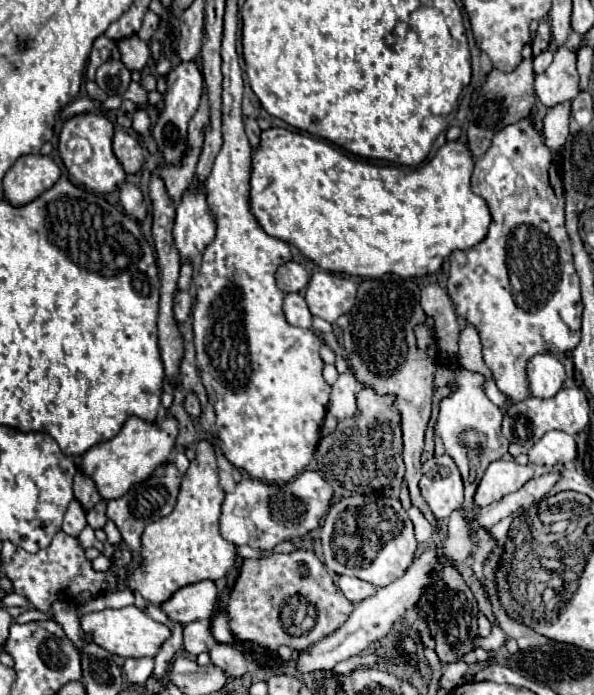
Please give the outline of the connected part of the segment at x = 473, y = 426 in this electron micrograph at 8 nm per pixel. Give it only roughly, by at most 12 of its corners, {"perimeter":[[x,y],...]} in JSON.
{"perimeter":[[456,370],[458,390],[440,402],[436,434],[475,506],[488,464],[508,452],[502,412],[482,374]]}

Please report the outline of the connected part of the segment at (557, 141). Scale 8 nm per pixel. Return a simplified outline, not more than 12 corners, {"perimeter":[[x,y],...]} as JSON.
{"perimeter":[[570,102],[548,110],[542,134],[552,150],[568,136]]}

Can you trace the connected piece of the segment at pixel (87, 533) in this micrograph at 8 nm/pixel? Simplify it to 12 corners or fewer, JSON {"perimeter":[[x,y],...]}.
{"perimeter":[[90,526],[78,534],[80,546],[97,548],[101,553],[104,544],[96,540],[94,530]]}

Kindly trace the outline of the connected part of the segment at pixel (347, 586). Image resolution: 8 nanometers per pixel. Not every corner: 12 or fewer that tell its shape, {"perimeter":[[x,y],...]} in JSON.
{"perimeter":[[340,576],[342,594],[358,604],[376,594],[376,588],[360,578]]}

